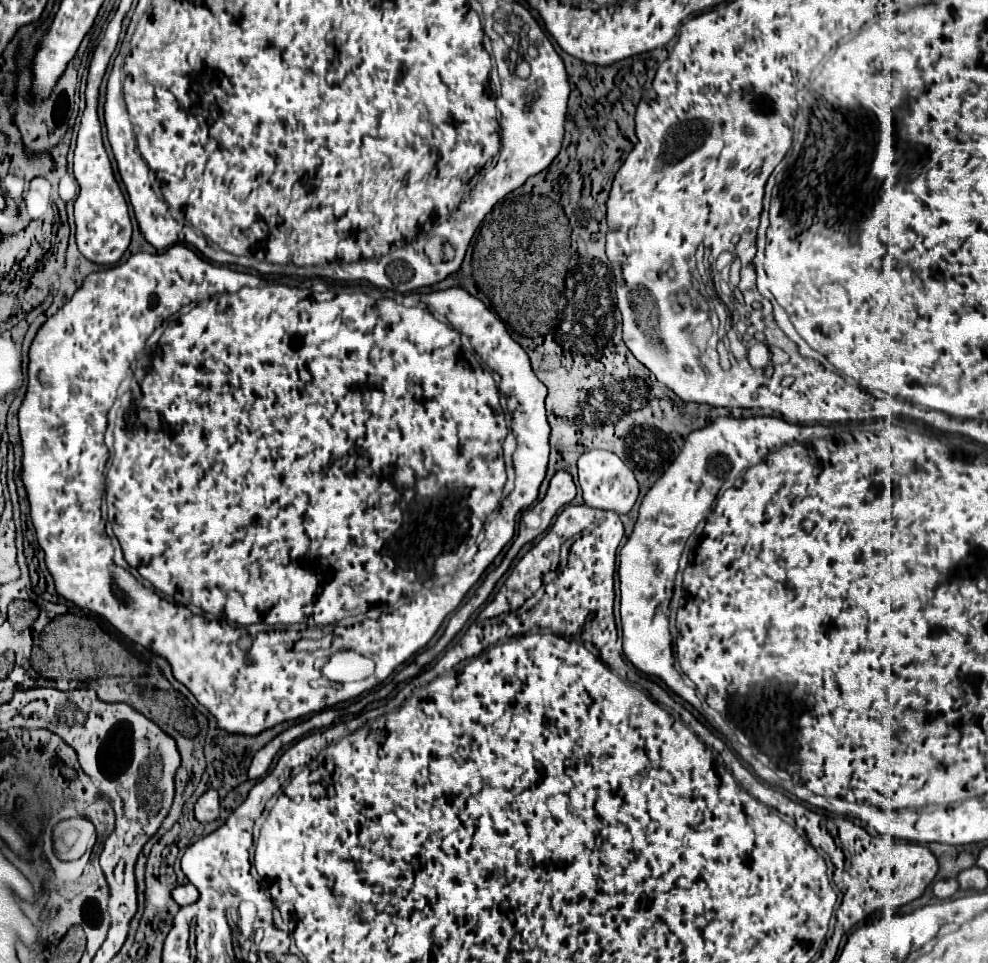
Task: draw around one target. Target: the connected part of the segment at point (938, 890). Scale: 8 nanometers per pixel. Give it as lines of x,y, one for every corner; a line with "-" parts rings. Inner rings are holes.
956,878
938,880
938,882
932,886
932,890
934,890
934,896
936,896
936,898
946,900
946,898
952,898
954,892
958,890
958,882
956,882

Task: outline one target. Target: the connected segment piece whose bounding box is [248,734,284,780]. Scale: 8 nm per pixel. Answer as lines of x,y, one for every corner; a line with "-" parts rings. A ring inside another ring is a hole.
282,734
276,736
274,740
270,740
270,742
252,758
252,764
250,764
250,768
248,768
248,778
250,778
250,780
262,778
262,776
268,772
268,768
270,768
270,764
272,764
272,758
278,754
278,750
280,750
282,746
284,746

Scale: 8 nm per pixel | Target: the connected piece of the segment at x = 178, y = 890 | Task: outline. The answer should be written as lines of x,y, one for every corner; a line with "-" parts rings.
190,884
176,886
172,890
172,898
178,906
188,906
188,904
194,904
198,900
198,890
194,890
194,886
190,886

